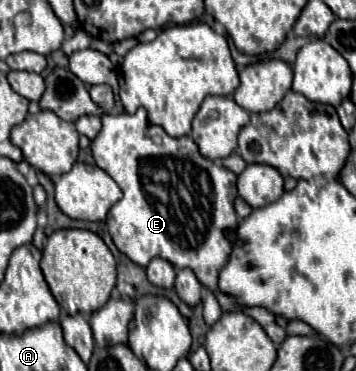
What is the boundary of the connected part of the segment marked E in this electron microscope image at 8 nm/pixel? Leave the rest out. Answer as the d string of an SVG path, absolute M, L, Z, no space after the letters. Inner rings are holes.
M144 108L136 114L102 116L102 130L92 140L92 156L96 166L112 176L124 194L108 212L108 232L120 252L142 268L152 258L164 258L174 268L190 268L216 294L224 312L242 310L252 316L274 344L286 338L272 312L266 308L240 308L232 296L224 296L216 288L216 276L220 276L220 268L228 264L228 256L232 254L232 240L226 234L238 224L234 210L234 200L238 198L234 172L200 156L190 136L168 136L164 128L148 120Z

